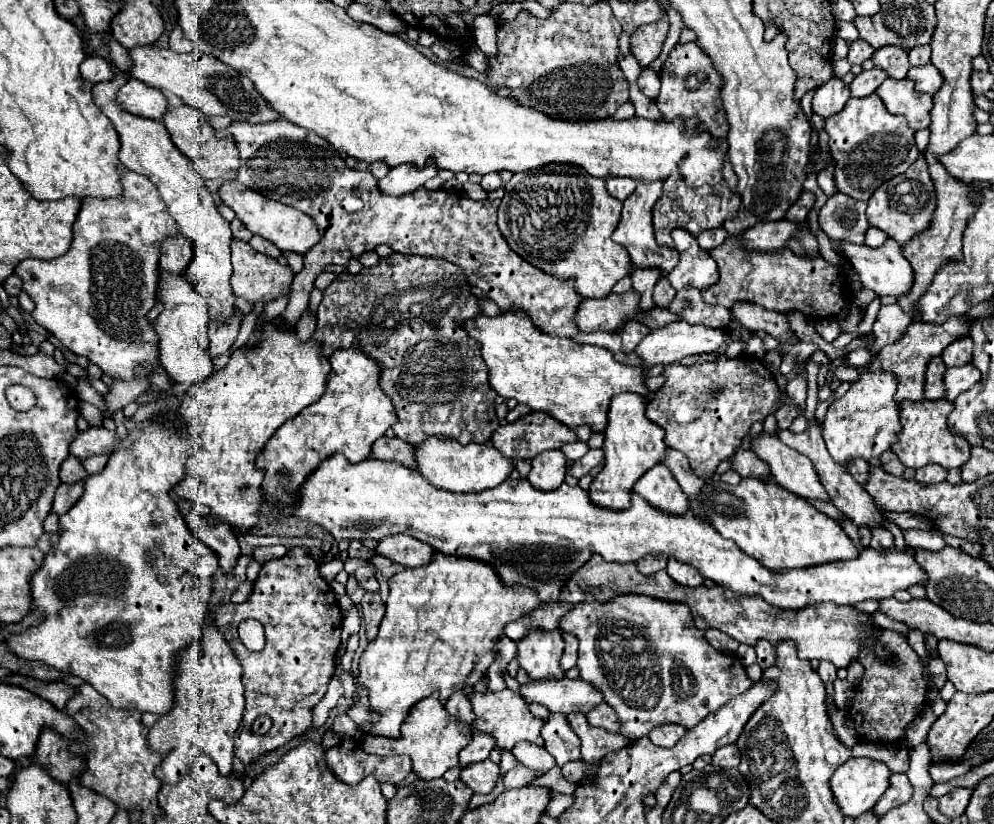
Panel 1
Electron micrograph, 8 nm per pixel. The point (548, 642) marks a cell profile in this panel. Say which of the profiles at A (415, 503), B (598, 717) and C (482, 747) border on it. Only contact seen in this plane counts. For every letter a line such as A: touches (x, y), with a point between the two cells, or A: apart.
A: touches (538, 630)
B: apart
C: apart

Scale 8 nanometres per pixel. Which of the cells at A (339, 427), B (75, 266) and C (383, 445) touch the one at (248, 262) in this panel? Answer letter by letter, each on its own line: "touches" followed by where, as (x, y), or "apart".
A: apart
B: apart
C: apart

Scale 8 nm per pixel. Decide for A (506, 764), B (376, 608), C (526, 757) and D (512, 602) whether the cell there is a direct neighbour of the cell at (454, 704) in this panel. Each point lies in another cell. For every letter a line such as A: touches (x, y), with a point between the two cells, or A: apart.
A: apart
B: apart
C: apart
D: touches (452, 694)

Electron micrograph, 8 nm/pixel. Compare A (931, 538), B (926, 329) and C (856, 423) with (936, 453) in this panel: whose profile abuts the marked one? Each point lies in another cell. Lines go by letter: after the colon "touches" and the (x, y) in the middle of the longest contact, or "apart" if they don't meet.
A: apart
B: touches (911, 400)
C: touches (898, 428)

